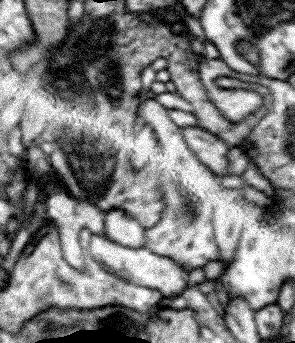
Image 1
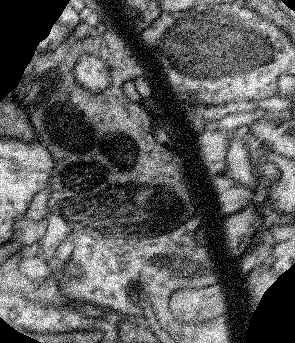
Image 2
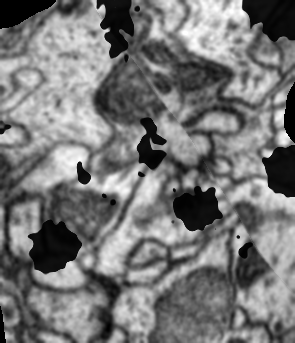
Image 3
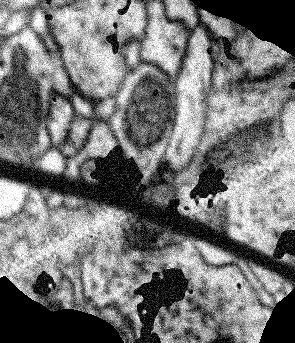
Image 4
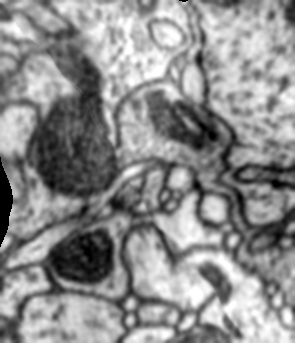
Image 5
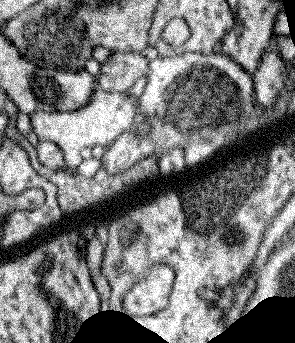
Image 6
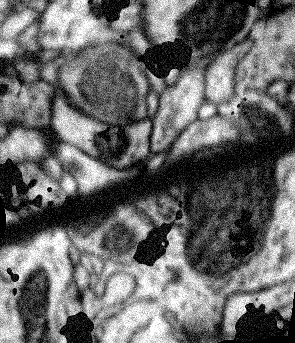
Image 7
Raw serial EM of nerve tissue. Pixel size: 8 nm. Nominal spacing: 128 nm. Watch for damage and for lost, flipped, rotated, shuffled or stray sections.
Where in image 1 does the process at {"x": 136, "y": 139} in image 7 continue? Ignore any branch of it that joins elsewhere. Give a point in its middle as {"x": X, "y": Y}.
{"x": 282, "y": 29}

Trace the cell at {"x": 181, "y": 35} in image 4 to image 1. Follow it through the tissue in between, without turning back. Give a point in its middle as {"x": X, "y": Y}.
{"x": 135, "y": 266}

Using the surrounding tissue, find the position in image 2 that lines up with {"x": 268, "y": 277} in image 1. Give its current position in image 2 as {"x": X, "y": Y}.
{"x": 286, "y": 158}

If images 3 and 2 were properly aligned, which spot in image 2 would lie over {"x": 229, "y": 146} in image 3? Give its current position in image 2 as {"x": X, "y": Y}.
{"x": 116, "y": 56}

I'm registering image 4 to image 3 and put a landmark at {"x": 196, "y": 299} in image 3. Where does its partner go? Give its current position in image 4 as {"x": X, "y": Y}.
{"x": 9, "y": 132}

